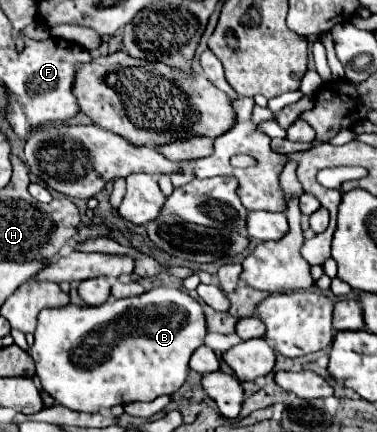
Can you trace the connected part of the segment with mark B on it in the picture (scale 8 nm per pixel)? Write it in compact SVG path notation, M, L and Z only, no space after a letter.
M159 286L133 298L109 298L101 306L59 306L39 312L31 358L43 390L61 406L77 412L101 412L117 404L151 402L157 396L177 392L187 374L191 354L203 346L207 334L203 308L187 292L179 288Z

